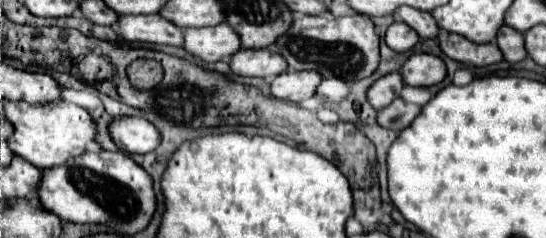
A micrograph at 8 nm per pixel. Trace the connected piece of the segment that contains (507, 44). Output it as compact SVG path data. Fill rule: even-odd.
M502 26L498 30L496 36L496 44L504 54L504 60L508 60L510 64L520 62L522 58L526 58L526 48L524 48L524 36L520 32L516 32L510 26Z

